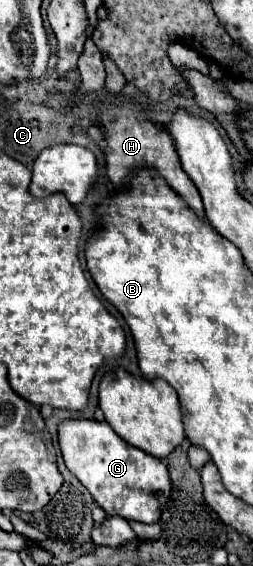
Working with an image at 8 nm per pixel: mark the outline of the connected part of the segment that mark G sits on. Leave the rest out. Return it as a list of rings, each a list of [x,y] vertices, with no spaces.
[[[66,419],[58,425],[58,443],[66,467],[92,493],[108,515],[122,515],[140,523],[156,523],[170,497],[170,475],[158,457],[132,447],[106,421]]]

